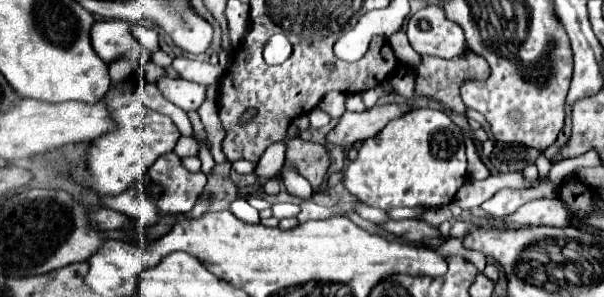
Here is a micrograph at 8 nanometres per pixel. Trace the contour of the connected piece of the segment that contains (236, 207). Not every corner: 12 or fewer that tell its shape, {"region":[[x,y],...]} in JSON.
{"region":[[247,199],[231,203],[231,213],[247,223],[259,223],[259,211]]}

